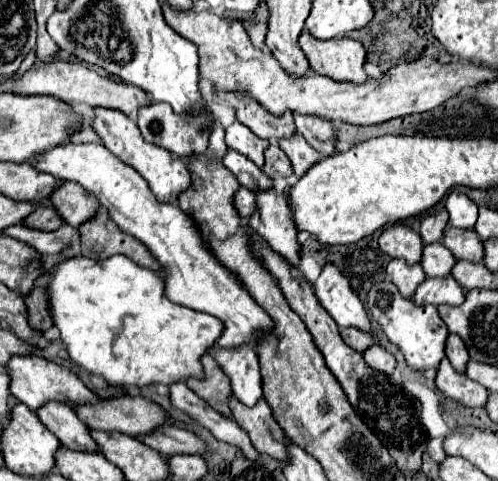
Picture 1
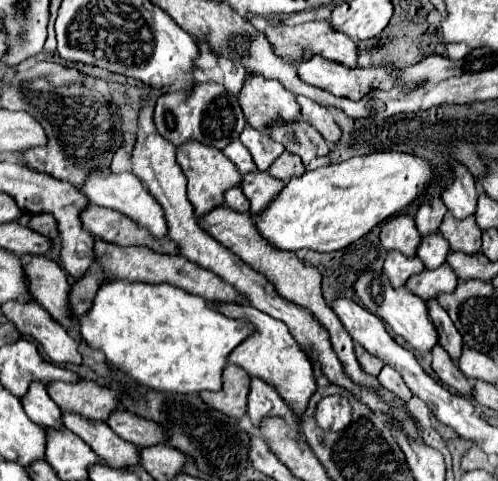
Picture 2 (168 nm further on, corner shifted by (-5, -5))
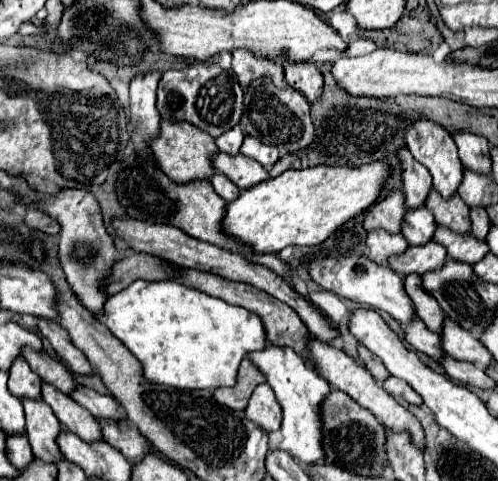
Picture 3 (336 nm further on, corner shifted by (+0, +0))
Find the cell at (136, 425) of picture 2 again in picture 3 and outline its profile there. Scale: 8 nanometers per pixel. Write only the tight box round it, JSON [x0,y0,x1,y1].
[73,387,123,421]

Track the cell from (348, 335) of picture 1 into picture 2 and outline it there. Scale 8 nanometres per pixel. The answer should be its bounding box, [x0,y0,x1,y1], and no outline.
[354,344,382,376]

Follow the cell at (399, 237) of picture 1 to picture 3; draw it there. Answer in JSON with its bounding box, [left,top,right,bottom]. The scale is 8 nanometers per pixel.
[363,191,405,235]

